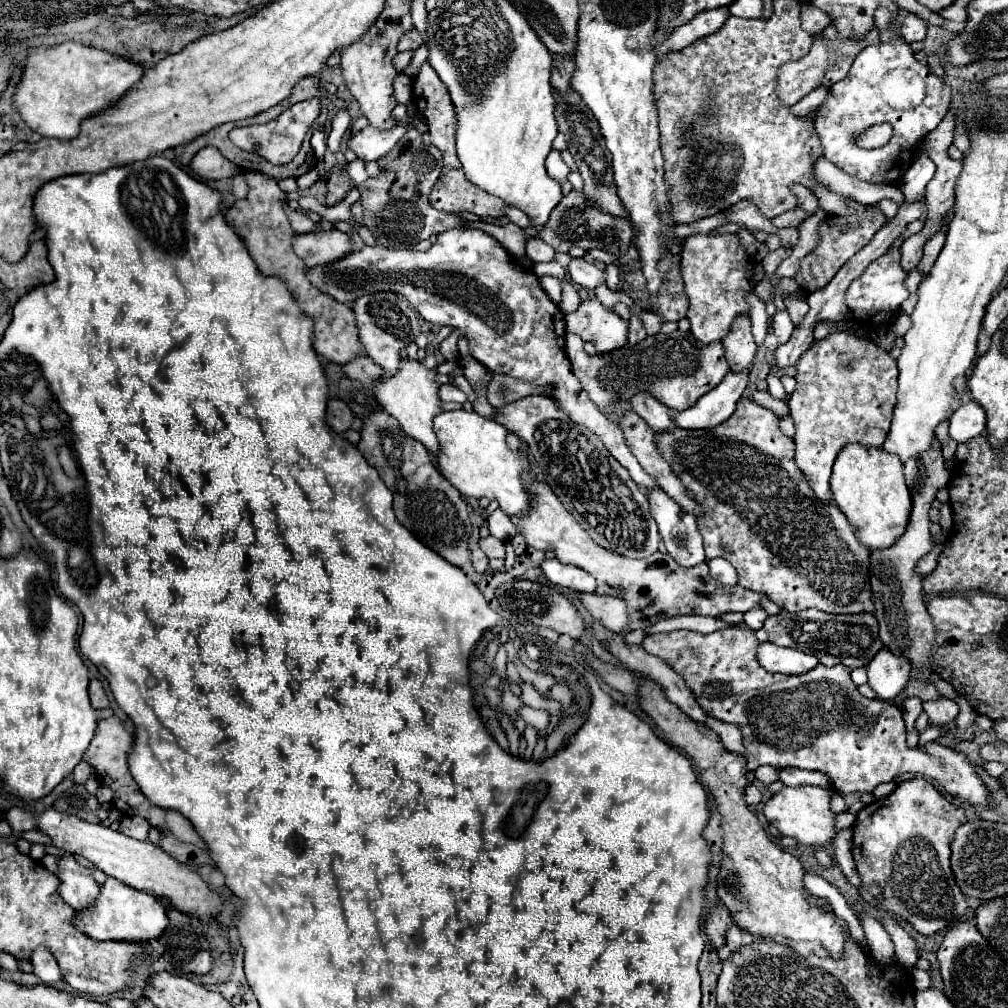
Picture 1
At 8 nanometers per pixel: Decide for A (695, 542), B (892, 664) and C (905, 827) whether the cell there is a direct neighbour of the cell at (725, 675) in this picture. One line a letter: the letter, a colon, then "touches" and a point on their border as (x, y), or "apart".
A: apart
B: touches (883, 699)
C: touches (922, 776)

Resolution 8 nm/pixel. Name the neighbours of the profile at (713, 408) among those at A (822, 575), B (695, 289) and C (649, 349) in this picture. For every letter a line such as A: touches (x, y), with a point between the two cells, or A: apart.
A: touches (711, 427)
B: apart
C: touches (703, 395)

